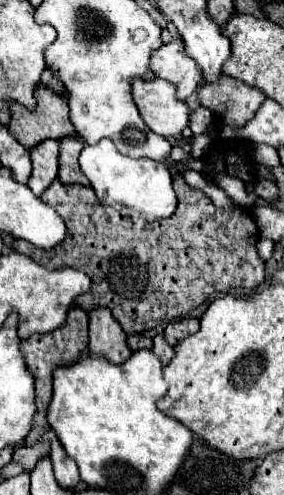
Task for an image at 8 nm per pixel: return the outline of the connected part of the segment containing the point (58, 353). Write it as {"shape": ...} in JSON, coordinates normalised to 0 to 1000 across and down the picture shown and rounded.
{"shape":[[[275,618],[239,626],[232,655],[211,659],[211,667],[190,667],[176,675],[113,675],[106,683],[70,691],[70,707],[92,723],[99,747],[113,752],[113,760],[127,768],[127,824],[134,824],[120,836],[120,848],[113,848],[113,869],[99,873],[92,893],[85,893],[92,901],[120,901],[141,889],[141,877],[176,869],[169,848],[162,848],[162,828],[183,808],[183,747],[211,735],[275,727],[289,719],[289,711],[303,707],[303,699],[310,699],[310,634]]]}

